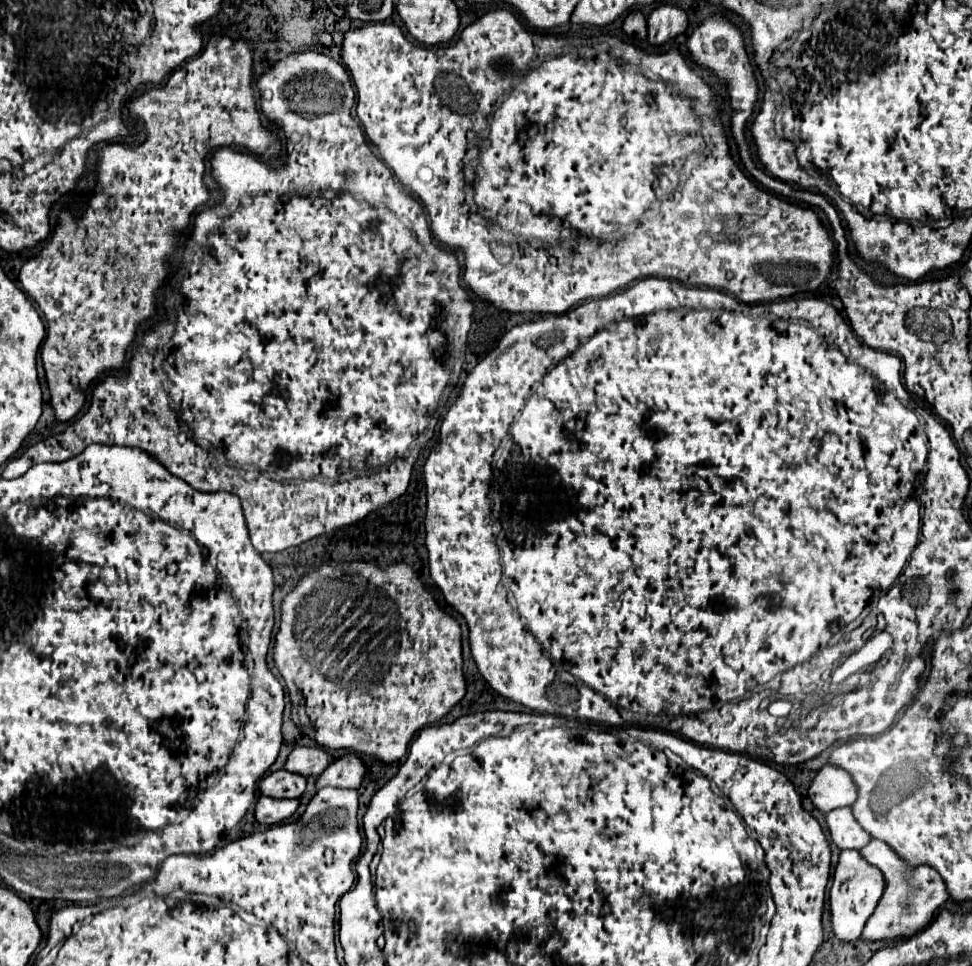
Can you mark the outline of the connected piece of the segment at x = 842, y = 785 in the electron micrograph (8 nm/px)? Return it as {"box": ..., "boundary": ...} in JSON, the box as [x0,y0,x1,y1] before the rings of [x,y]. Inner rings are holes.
{"box":[808,765,858,813],"boundary":[[[826,765],[816,773],[814,781],[810,783],[808,797],[818,811],[830,813],[832,809],[852,805],[858,793],[848,773]]]}

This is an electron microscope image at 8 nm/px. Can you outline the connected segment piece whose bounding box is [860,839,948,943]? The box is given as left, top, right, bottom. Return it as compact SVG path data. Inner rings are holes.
M878 839L870 841L862 849L862 857L870 865L874 865L882 873L882 877L886 881L884 893L882 893L882 897L878 901L878 907L874 909L872 917L866 921L864 931L860 935L860 939L864 943L906 939L906 937L918 933L920 929L924 929L932 921L934 911L948 899L946 885L944 885L942 877L938 877L938 873L934 873L932 867L922 865L918 869L906 869L904 861L886 843L882 843Z

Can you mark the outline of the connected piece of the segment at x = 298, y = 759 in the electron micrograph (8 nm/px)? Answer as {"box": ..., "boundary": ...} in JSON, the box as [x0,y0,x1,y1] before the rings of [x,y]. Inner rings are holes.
{"box":[284,747,334,777],"boundary":[[[296,747],[286,763],[284,769],[298,773],[302,777],[310,777],[310,775],[320,775],[334,759],[330,757],[330,753],[326,749],[320,747]]]}

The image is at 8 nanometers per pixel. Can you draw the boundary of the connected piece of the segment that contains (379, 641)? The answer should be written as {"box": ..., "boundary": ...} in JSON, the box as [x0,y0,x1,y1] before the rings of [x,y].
{"box":[272,561,466,765],"boundary":[[[324,561],[324,563],[320,563],[320,567],[306,573],[296,583],[296,587],[282,599],[280,627],[276,633],[272,659],[274,659],[278,673],[284,677],[286,689],[290,693],[292,721],[300,729],[304,729],[304,735],[308,735],[310,739],[314,739],[318,745],[322,745],[326,749],[332,749],[332,751],[352,749],[362,757],[372,757],[372,759],[380,761],[382,765],[390,765],[398,759],[402,759],[412,735],[418,729],[432,725],[432,723],[440,721],[442,717],[446,717],[452,711],[452,707],[458,705],[466,695],[466,679],[464,679],[464,671],[462,671],[464,661],[462,661],[460,623],[456,617],[448,615],[446,611],[442,611],[438,607],[432,593],[422,585],[416,571],[412,571],[410,565],[406,565],[406,563],[394,563],[390,567],[380,567],[378,563],[370,563],[370,561],[350,561],[350,563]]]}

